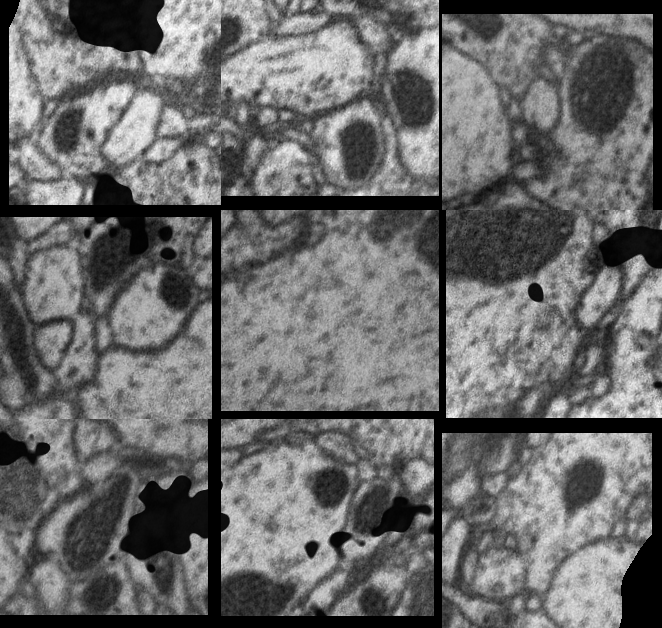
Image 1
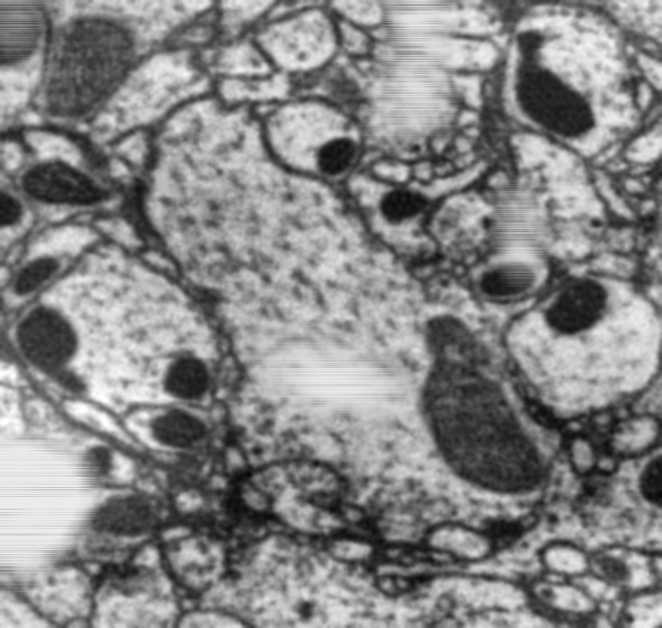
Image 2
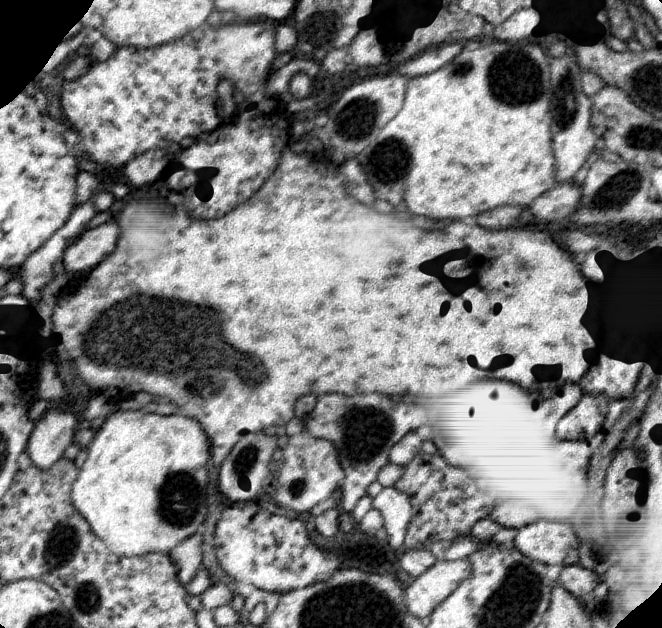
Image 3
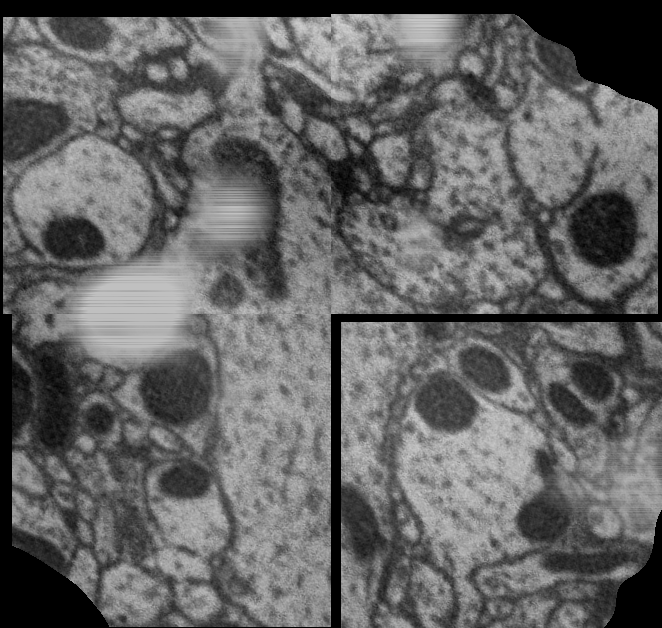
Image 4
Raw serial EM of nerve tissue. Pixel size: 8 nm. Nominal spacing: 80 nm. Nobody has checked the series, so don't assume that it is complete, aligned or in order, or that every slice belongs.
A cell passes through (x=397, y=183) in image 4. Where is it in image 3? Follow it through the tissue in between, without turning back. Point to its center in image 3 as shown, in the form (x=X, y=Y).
(x=142, y=171)

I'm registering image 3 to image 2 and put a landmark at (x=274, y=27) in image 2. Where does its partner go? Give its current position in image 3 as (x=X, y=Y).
(x=588, y=458)

